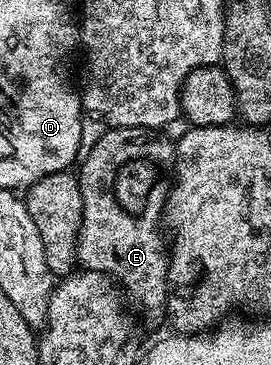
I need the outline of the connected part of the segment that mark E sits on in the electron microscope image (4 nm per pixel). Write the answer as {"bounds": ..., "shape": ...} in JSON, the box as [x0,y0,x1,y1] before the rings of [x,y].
{"bounds":[76,126,176,318],"shape":[[[117,126],[115,128],[105,129],[105,134],[93,144],[83,155],[79,163],[78,177],[80,179],[80,191],[82,192],[82,224],[80,225],[80,235],[76,241],[76,261],[84,270],[93,270],[99,274],[107,276],[128,298],[145,314],[148,318],[164,318],[166,307],[170,297],[170,283],[168,281],[168,254],[166,253],[166,238],[160,235],[160,226],[162,230],[162,215],[165,213],[168,205],[168,192],[170,189],[169,179],[164,179],[164,169],[173,165],[176,157],[176,148],[171,141],[167,142],[164,138],[159,138],[159,133],[142,126]]]}

